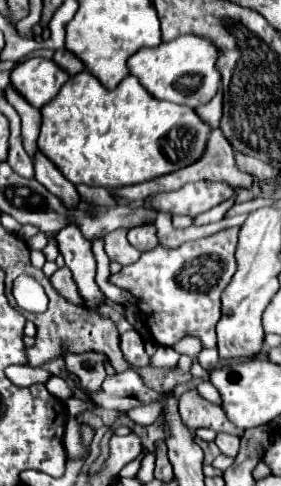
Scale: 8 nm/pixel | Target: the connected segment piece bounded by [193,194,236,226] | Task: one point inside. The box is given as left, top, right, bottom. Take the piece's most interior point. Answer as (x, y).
(217, 213)

